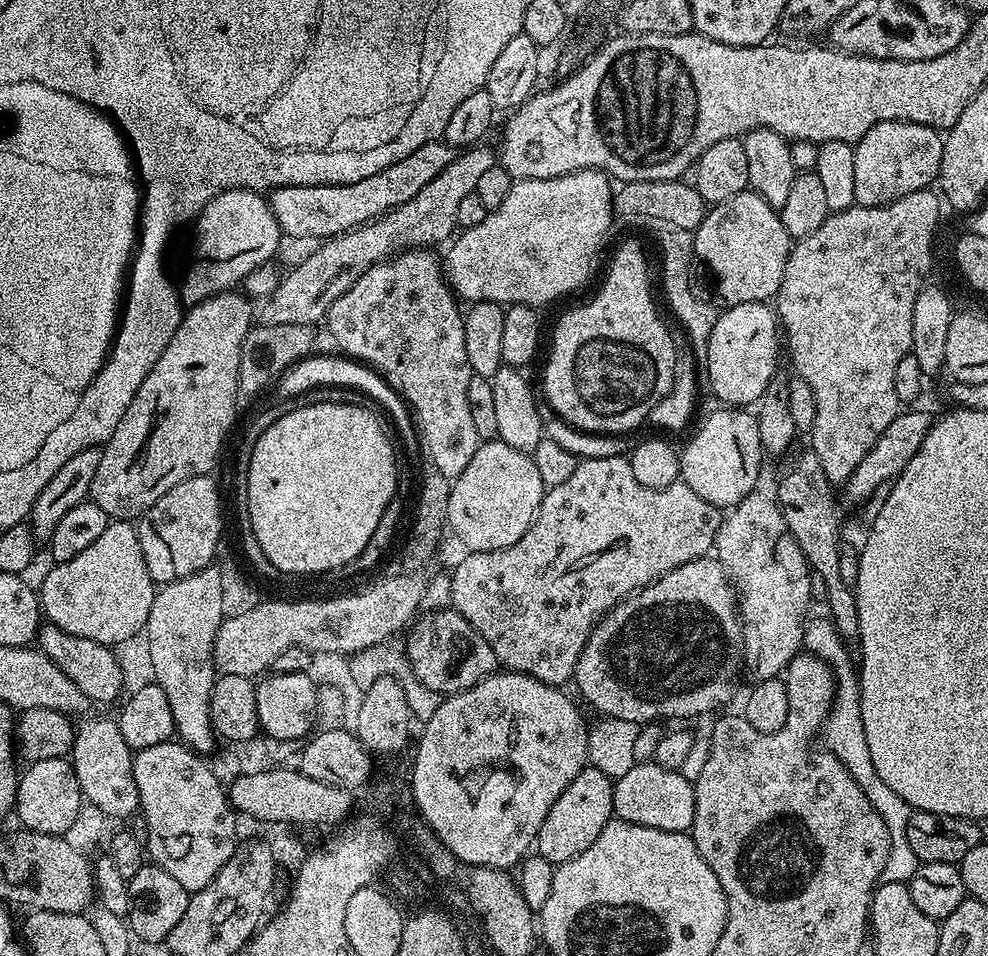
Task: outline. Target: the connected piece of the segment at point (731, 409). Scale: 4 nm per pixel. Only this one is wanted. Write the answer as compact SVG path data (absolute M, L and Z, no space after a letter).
M720 406L704 420L704 425L688 440L680 452L680 480L694 490L698 498L706 498L714 507L731 510L742 498L757 491L760 463L766 453L760 446L758 422L751 411L740 406Z

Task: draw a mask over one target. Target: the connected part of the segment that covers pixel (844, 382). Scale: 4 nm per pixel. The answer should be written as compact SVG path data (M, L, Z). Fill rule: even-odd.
M923 188L879 208L853 206L841 212L833 212L826 218L826 222L822 222L822 226L818 226L818 230L814 230L814 234L803 236L802 239L791 245L786 270L782 274L782 286L776 291L774 297L774 311L786 333L786 354L787 356L789 354L793 366L796 367L795 375L805 380L810 385L810 390L814 390L816 413L814 414L814 426L810 433L810 439L812 439L810 451L818 458L826 478L834 486L842 486L848 481L850 474L854 474L854 468L858 466L858 462L866 458L870 446L878 442L886 426L890 426L890 422L894 422L894 418L902 411L898 394L894 394L894 373L898 362L902 362L902 358L911 353L914 298L918 298L918 294L926 287L927 280L924 279L927 278L928 271L932 268L932 239L936 236L936 223L940 220L940 204L942 208L941 197L935 191L933 192L928 188Z

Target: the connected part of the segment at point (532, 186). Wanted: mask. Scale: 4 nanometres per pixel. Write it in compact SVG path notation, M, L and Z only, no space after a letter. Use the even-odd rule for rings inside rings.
M587 168L554 178L516 180L502 206L491 209L488 217L478 222L478 226L463 229L451 241L448 264L446 260L446 279L461 301L541 306L551 300L560 300L578 291L591 278L596 268L596 255L604 244L604 235L612 224L612 216L614 184L607 172Z

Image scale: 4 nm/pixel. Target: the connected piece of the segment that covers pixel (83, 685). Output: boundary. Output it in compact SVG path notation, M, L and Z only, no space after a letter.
M47 622L41 623L35 643L44 656L50 658L50 662L54 662L58 666L58 670L62 670L62 674L66 674L66 678L70 678L70 682L74 682L74 686L78 686L78 690L82 690L82 694L86 694L89 702L96 703L97 700L100 704L110 704L116 699L118 699L117 701L121 699L120 691L124 688L124 668L120 665L119 658L112 653L115 651L109 645L99 644L90 638L78 638L78 634L70 634Z

